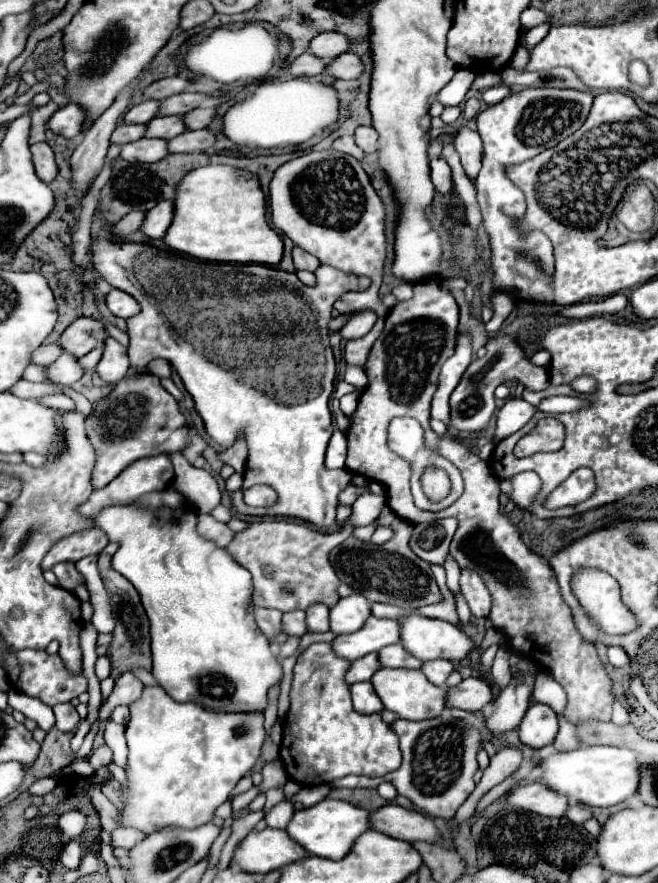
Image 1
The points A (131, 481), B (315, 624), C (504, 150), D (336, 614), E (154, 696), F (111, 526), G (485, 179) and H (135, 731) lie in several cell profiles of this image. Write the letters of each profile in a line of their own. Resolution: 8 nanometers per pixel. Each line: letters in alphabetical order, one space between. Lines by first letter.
A
B
C G
D
E H
F

